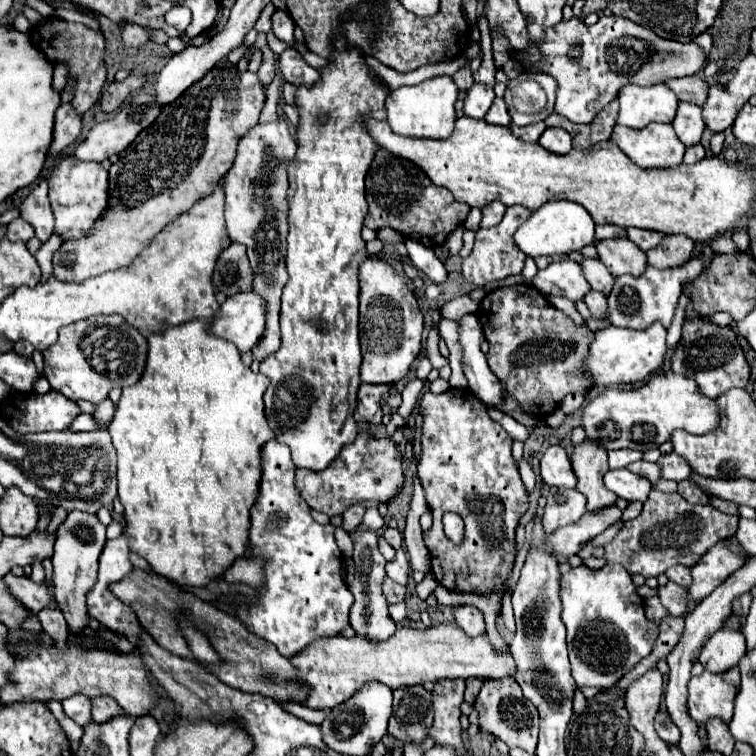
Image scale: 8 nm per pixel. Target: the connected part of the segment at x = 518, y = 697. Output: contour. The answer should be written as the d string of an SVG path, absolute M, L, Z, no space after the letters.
M512 677L488 679L480 689L474 709L480 713L480 729L502 739L508 747L518 747L526 753L536 751L538 741L538 709L522 695L520 685Z

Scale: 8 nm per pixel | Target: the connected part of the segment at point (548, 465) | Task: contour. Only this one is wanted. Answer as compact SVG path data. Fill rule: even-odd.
M560 445L546 449L546 453L542 455L542 461L540 461L540 469L542 469L544 483L548 483L550 487L572 489L578 483L574 471L572 471L568 453Z

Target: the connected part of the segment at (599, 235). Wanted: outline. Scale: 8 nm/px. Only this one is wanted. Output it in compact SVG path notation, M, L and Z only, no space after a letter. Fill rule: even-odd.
M598 225L596 227L596 239L604 241L604 239L624 239L626 237L626 229L622 227L614 227L614 225Z

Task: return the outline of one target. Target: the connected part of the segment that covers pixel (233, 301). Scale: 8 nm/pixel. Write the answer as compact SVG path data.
M252 291L236 293L222 303L210 331L216 337L232 341L240 351L250 351L264 333L264 315L264 301L258 295Z

